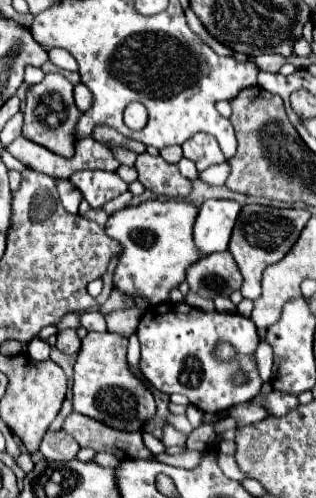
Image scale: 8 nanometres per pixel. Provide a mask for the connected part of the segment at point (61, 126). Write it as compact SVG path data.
M48 73L40 83L30 85L26 93L26 109L24 109L24 127L22 127L22 137L44 145L46 149L62 155L62 157L72 157L74 155L74 139L72 129L82 115L78 107L74 105L72 97L74 85L62 77L62 73Z

